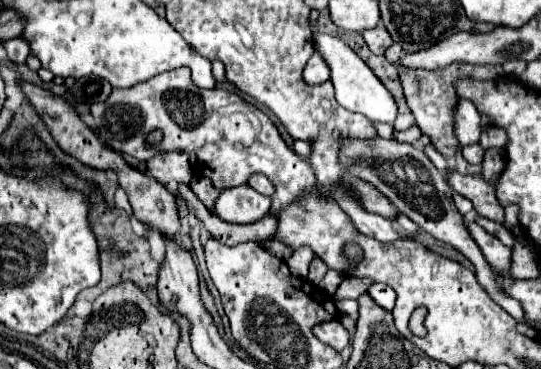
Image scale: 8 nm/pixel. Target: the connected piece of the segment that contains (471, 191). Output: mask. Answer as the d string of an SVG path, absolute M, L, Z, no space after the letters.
M451 170L447 180L455 192L467 196L473 202L473 208L479 216L503 224L503 208L497 204L493 184L485 182L481 176L463 176L457 170Z

